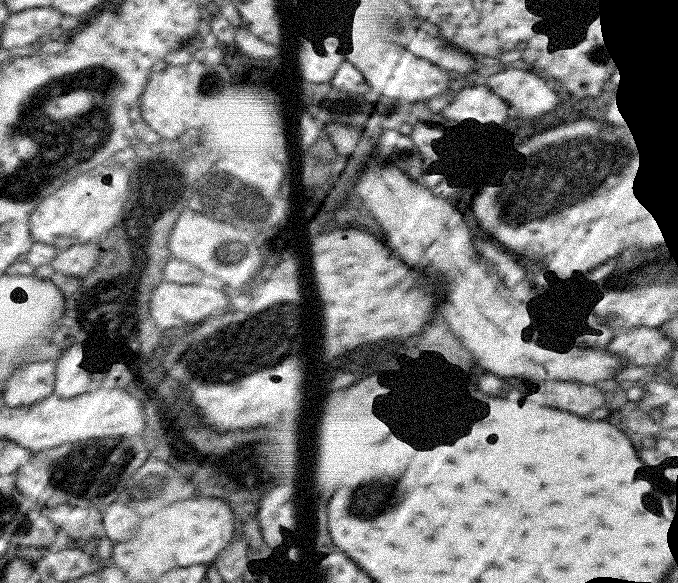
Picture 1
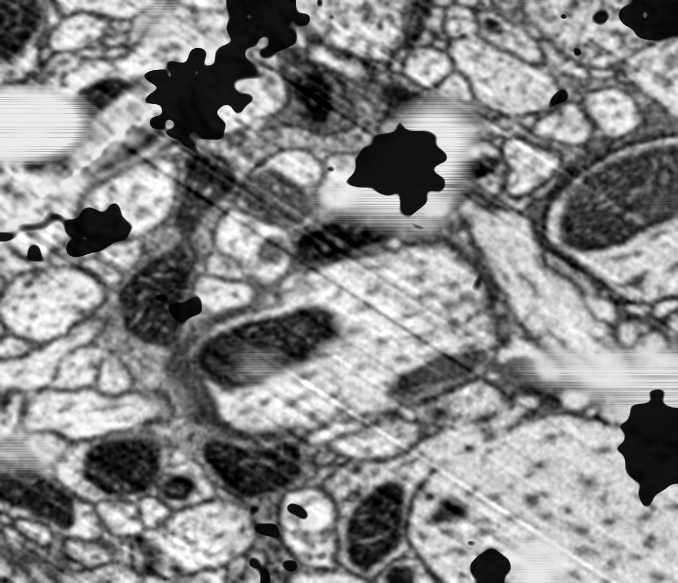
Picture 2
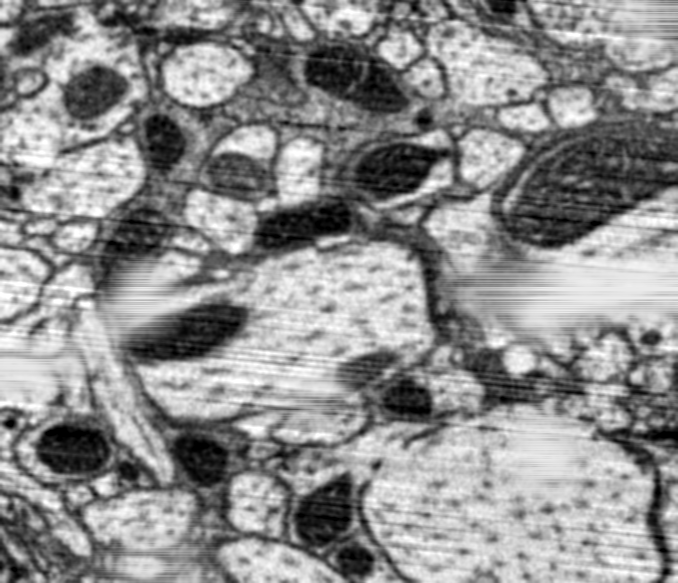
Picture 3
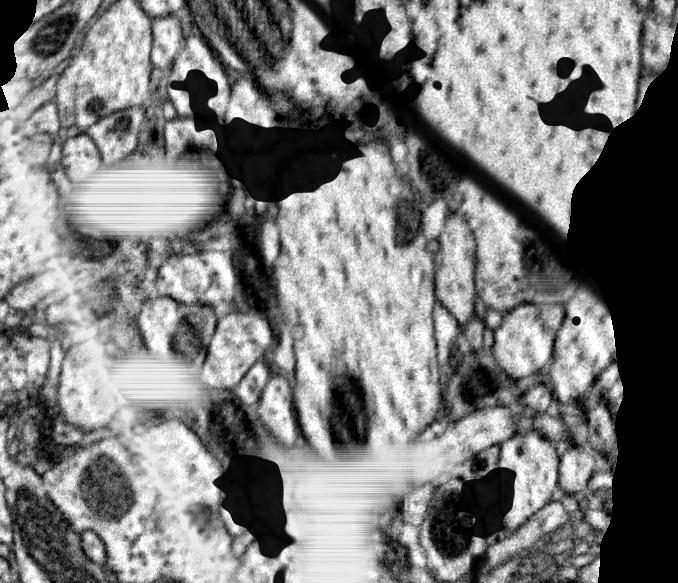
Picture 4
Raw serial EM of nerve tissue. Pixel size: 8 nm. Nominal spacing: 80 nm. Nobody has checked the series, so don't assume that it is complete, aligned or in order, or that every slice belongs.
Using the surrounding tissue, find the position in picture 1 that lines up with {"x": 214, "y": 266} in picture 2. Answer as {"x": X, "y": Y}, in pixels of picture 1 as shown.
{"x": 167, "y": 270}

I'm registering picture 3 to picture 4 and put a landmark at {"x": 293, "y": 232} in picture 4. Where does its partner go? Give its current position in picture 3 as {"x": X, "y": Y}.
{"x": 337, "y": 265}

